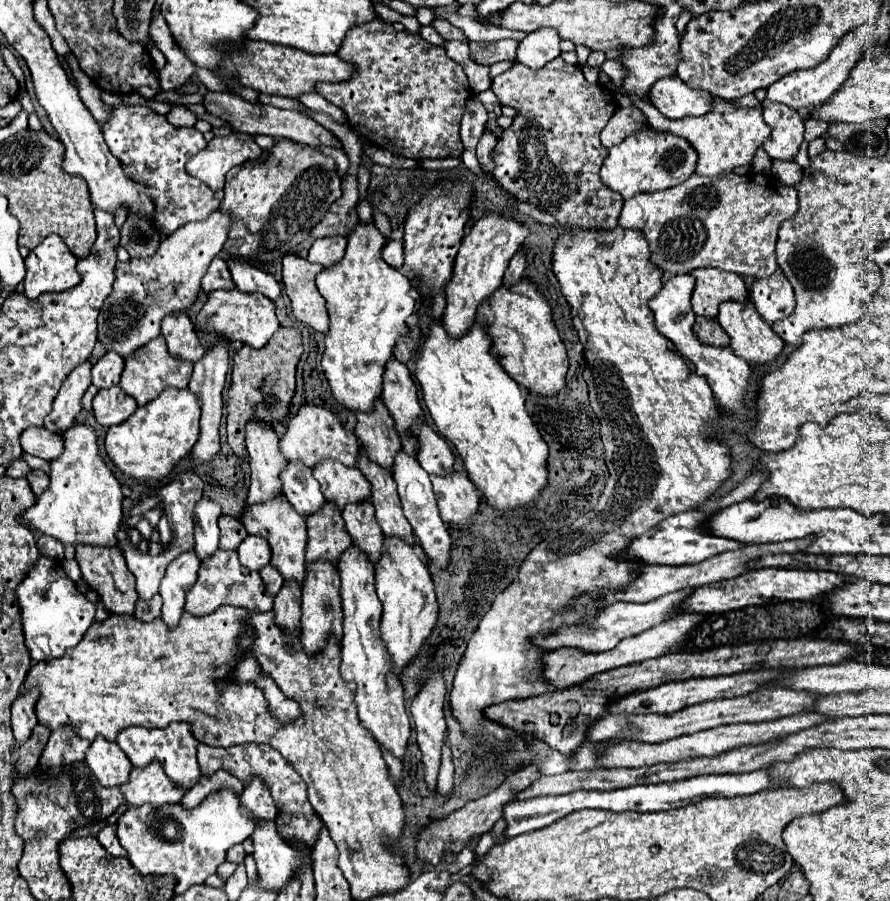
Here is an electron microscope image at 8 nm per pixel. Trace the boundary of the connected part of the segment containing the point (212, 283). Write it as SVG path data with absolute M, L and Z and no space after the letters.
M215 256L215 260L211 260L209 270L201 280L201 288L203 288L203 292L213 292L213 290L219 290L219 288L223 288L223 290L233 288L233 280L229 276L227 264L221 256Z

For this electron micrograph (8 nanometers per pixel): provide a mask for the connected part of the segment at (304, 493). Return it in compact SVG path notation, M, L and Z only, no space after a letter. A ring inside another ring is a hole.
M299 460L287 462L287 466L279 476L281 476L281 484L283 484L281 490L285 498L293 504L293 508L301 516L309 516L325 504L319 484L311 474L311 468L307 468L303 462Z

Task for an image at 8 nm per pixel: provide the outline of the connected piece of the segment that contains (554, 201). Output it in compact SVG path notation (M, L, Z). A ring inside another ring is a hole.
M561 58L539 70L517 62L511 70L493 78L491 90L501 104L519 110L513 126L503 130L493 152L493 176L499 186L517 200L553 214L561 226L615 228L623 198L607 188L599 176L607 156L599 134L617 110L613 94L599 84L589 84L579 66L565 64Z

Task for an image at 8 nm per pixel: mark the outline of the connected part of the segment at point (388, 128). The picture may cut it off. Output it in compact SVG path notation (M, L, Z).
M377 18L369 24L351 28L345 40L341 42L341 48L337 50L337 56L357 66L357 72L349 80L337 84L321 82L315 84L315 88L327 102L347 114L349 126L357 128L357 132L361 132L361 136L365 136L369 144L389 148L393 154L413 160L447 158L459 156L463 152L463 144L459 138L459 122L465 112L465 102L473 92L465 80L463 68L459 64L453 64L453 60L445 56L445 48L429 44L419 34L407 30L397 32L391 22Z

